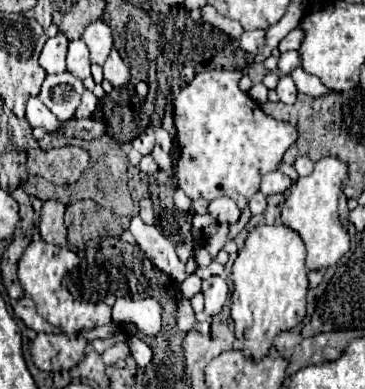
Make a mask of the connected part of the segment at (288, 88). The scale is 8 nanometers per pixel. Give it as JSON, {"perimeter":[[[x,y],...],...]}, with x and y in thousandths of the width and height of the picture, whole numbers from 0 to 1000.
{"perimeter":[[[770,195],[770,201],[764,201],[764,216],[759,216],[759,226],[753,226],[753,237],[759,237],[759,247],[764,247],[770,262],[803,267],[803,262],[808,262],[808,247],[814,247],[814,226],[808,226],[797,195]]]}

